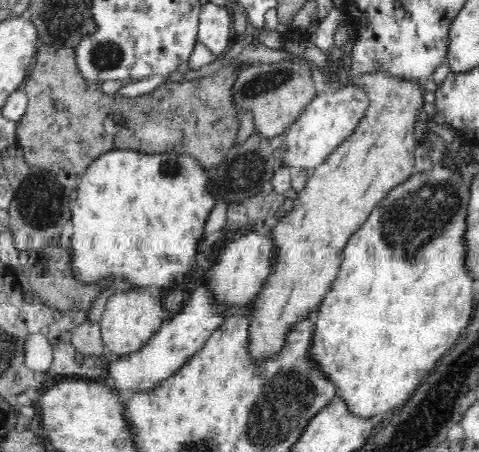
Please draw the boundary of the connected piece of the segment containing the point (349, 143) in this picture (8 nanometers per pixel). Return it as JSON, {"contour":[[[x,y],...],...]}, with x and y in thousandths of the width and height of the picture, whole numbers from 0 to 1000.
{"contour":[[[781,153],[739,159],[722,181],[760,197],[770,228],[760,257],[743,272],[735,296],[729,296],[664,369],[645,383],[639,412],[614,447],[614,462],[593,482],[580,482],[570,518],[582,544],[580,575],[572,606],[551,624],[549,642],[537,650],[537,686],[526,712],[524,774],[530,792],[557,790],[576,781],[591,759],[599,726],[641,695],[660,690],[676,653],[689,642],[693,622],[706,606],[714,575],[712,553],[727,527],[777,471],[789,447],[795,447],[823,414],[850,403],[866,385],[864,332],[877,319],[868,305],[873,265],[889,237],[885,221],[883,175],[839,170],[810,153]]]}

